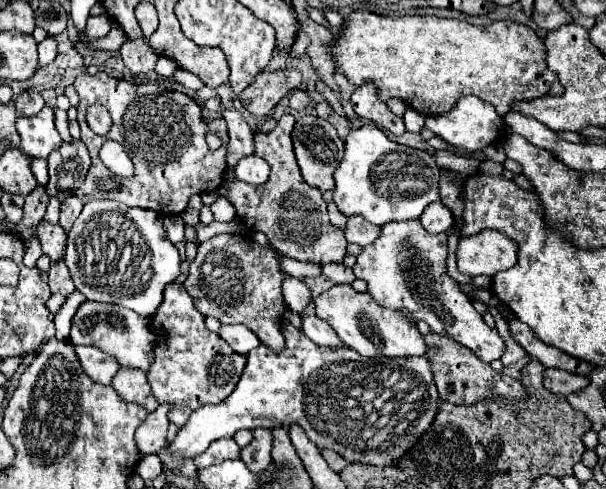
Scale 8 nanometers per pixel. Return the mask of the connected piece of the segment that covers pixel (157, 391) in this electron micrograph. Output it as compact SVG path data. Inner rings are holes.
M169 283L165 287L163 303L151 323L157 341L155 361L147 373L151 393L159 403L173 405L167 417L177 427L183 427L191 411L203 405L221 403L227 395L231 395L245 369L247 359L231 351L231 347L227 347L219 335L205 327L203 315L195 309L193 299L187 295L183 285Z

